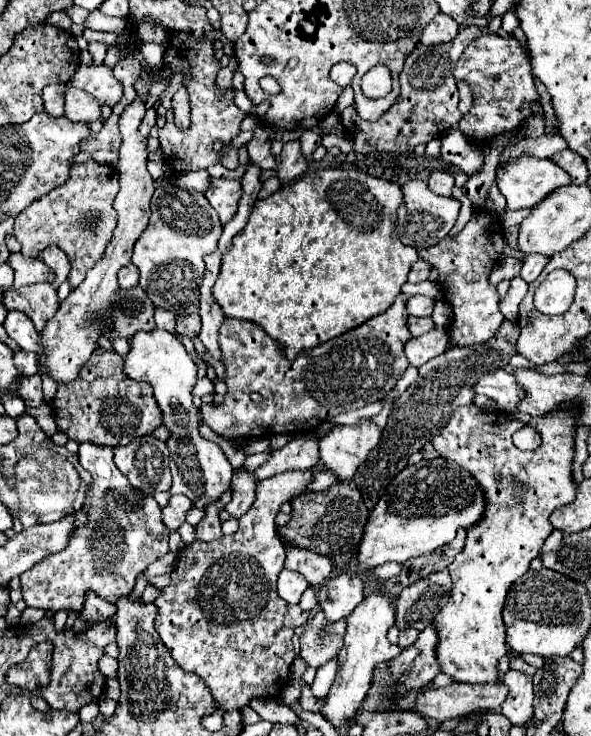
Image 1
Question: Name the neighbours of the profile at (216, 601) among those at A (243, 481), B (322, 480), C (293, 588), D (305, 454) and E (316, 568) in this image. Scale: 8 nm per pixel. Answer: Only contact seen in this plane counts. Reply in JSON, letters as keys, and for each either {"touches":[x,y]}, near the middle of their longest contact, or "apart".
{"A":{"touches":[252,502]},"B":{"touches":[310,481]},"C":{"touches":[277,590]},"D":{"touches":[285,472]},"E":{"touches":[284,554]}}

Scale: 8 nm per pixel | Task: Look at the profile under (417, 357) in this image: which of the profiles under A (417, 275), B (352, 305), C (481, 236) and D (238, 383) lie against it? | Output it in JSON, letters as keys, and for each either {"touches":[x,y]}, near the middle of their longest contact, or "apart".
{"A":"apart","B":"apart","C":{"touches":[448,335]},"D":{"touches":[405,353]}}

